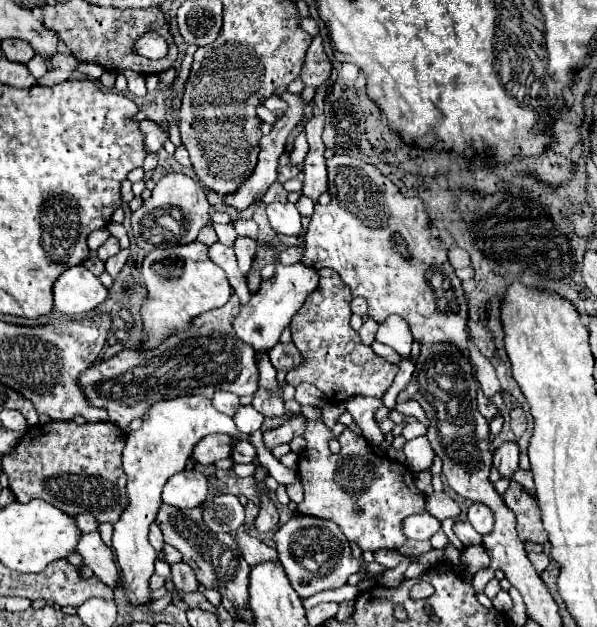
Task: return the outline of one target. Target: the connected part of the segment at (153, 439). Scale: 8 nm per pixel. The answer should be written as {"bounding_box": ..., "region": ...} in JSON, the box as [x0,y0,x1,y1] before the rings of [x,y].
{"bounding_box":[112,397,248,607],"region":[[[178,397],[170,401],[160,401],[154,405],[138,431],[130,433],[126,439],[122,463],[124,473],[128,477],[128,507],[124,509],[120,521],[114,525],[112,549],[116,553],[116,561],[120,567],[120,583],[124,595],[132,607],[142,607],[150,601],[150,577],[154,575],[154,559],[156,551],[148,543],[148,527],[154,523],[154,517],[162,505],[160,493],[164,481],[174,473],[186,469],[188,459],[192,457],[192,449],[198,441],[202,441],[210,433],[228,433],[234,437],[248,439],[242,431],[236,429],[232,417],[218,413],[210,399],[204,397]]]}

